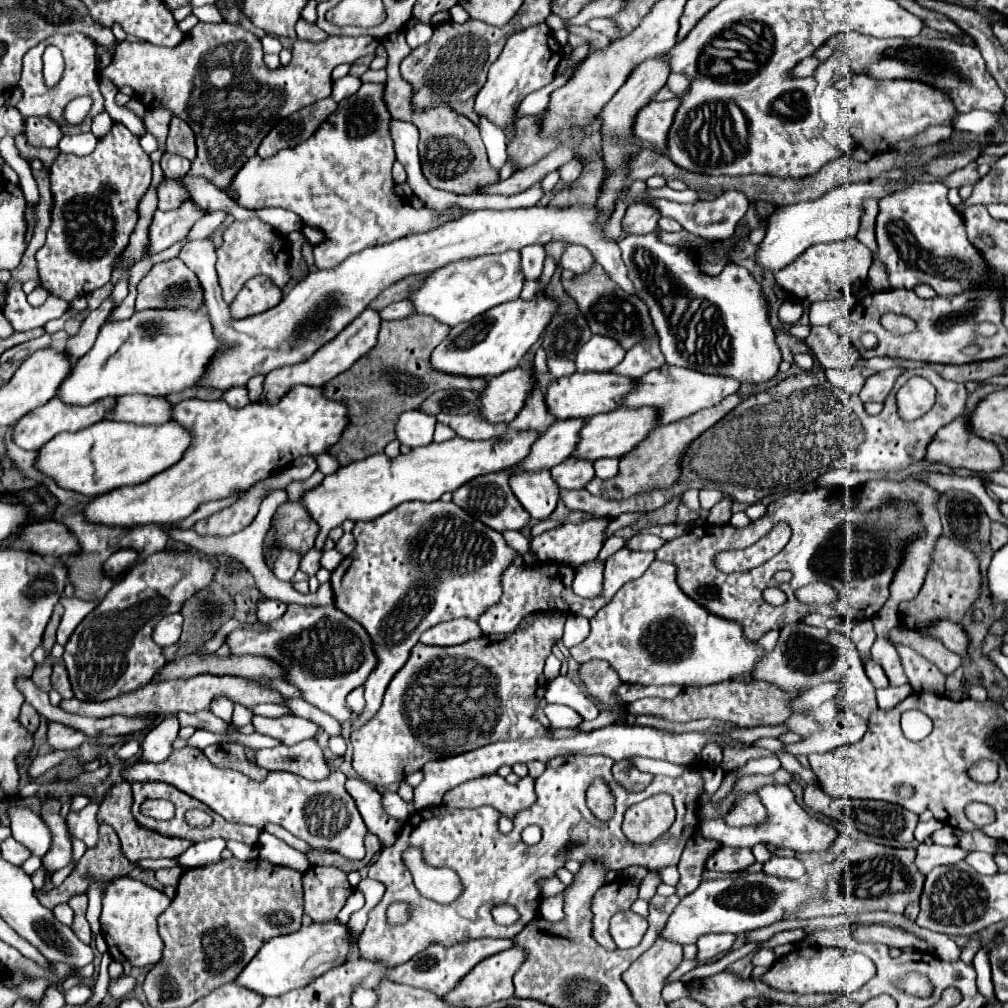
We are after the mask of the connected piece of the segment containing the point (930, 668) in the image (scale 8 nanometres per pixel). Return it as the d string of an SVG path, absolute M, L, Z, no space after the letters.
M898 647L904 671L910 679L910 685L916 693L922 691L930 691L930 693L938 693L944 695L944 681L946 677L942 677L942 673L938 673L938 669L934 669L934 665L930 665L930 661L926 661L924 657L918 657L918 653L914 653L912 649L906 647Z

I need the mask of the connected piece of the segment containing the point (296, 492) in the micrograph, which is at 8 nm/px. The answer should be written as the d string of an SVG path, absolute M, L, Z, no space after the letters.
M316 471L316 473L314 473L310 479L306 479L306 481L294 481L294 483L290 483L290 485L286 487L286 491L288 491L288 501L298 503L298 501L302 499L302 495L304 495L306 491L314 489L316 485L320 485L322 479L324 479L324 475L322 475L320 471Z

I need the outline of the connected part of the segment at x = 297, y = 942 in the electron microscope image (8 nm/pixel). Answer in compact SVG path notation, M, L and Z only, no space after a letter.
M338 921L312 923L308 927L300 927L296 933L266 941L266 945L262 945L258 955L250 961L250 965L246 965L246 969L240 973L236 983L246 989L254 989L264 997L276 997L292 989L306 987L310 981L324 975L326 971L344 965L354 943L356 941L352 939L348 925L342 925Z

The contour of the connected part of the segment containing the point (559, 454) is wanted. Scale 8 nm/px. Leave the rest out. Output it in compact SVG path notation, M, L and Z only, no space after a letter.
M556 419L550 429L532 445L530 455L506 473L510 475L514 469L552 469L554 465L562 463L562 459L574 453L580 441L580 429L584 425L586 419Z

